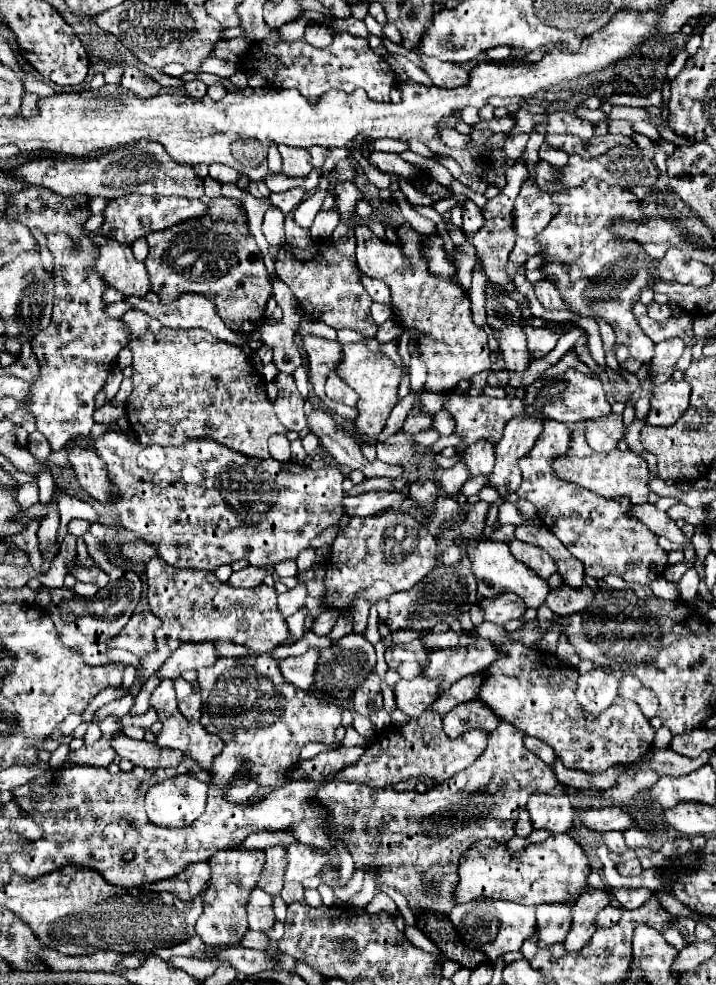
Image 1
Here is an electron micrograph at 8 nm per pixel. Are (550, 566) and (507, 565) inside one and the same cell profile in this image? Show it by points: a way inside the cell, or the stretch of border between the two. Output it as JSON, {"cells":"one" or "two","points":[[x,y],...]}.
{"cells":"two","points":[[509,544],[512,555],[518,561],[527,565],[538,577],[546,580]]}

